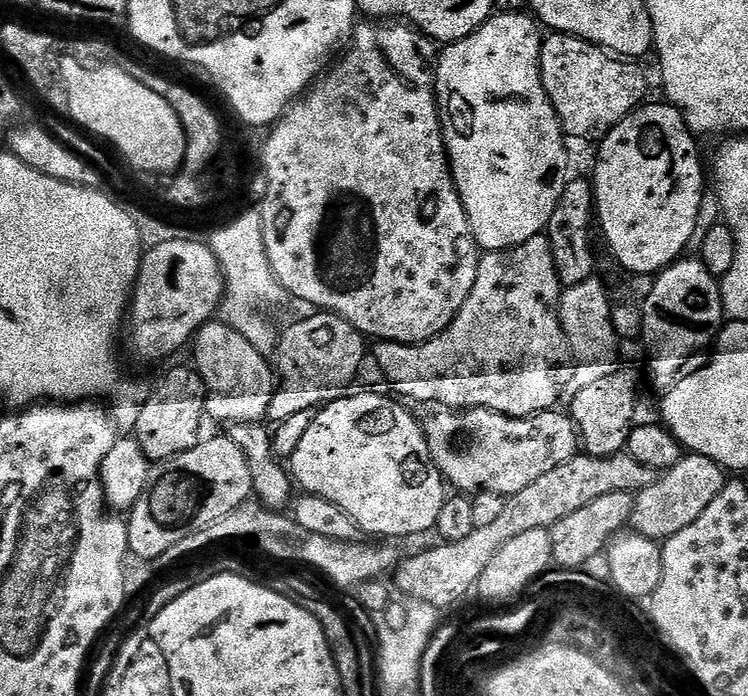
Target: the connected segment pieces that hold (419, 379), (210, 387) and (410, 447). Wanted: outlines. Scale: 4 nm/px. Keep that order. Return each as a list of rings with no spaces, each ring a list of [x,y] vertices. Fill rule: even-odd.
[[[541,234],[522,242],[513,248],[507,248],[501,252],[484,252],[479,257],[476,265],[476,277],[474,278],[474,290],[470,290],[470,298],[458,310],[454,322],[443,332],[432,340],[427,340],[425,344],[399,344],[393,340],[381,340],[375,346],[376,364],[380,367],[380,372],[397,388],[395,391],[401,397],[409,396],[412,400],[422,400],[426,406],[445,404],[447,408],[490,408],[498,410],[507,416],[535,416],[537,412],[546,412],[557,407],[560,400],[560,391],[564,388],[564,383],[568,380],[568,375],[572,372],[574,357],[572,347],[568,345],[568,339],[564,333],[564,327],[560,324],[560,294],[562,285],[556,276],[554,258],[550,250],[550,242],[547,235]]]
[[[209,322],[197,330],[190,349],[196,355],[194,367],[200,374],[206,393],[206,412],[209,417],[223,422],[260,422],[268,415],[270,398],[274,391],[274,368],[269,357],[263,356],[238,330],[223,322]]]
[[[356,392],[353,396],[344,396],[340,394],[331,402],[325,403],[313,415],[310,422],[310,430],[306,430],[306,434],[302,434],[302,442],[298,442],[298,450],[294,450],[294,454],[290,458],[290,475],[297,485],[300,484],[305,493],[309,496],[321,496],[326,498],[326,502],[334,502],[334,506],[338,506],[342,510],[346,510],[346,514],[350,514],[350,518],[354,518],[354,522],[359,526],[361,533],[372,536],[420,536],[423,532],[431,533],[435,529],[438,522],[438,514],[442,510],[446,499],[446,481],[440,475],[440,471],[436,468],[436,463],[432,460],[430,454],[430,446],[424,437],[424,429],[415,415],[411,416],[402,405],[401,401],[395,395],[383,396],[380,392]]]

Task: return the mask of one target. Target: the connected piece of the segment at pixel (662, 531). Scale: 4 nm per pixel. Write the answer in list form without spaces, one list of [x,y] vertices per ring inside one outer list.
[[[695,454],[685,455],[657,479],[654,486],[635,493],[636,505],[632,511],[630,528],[635,535],[657,542],[669,540],[678,530],[686,530],[718,498],[726,483],[725,469],[710,458]]]

